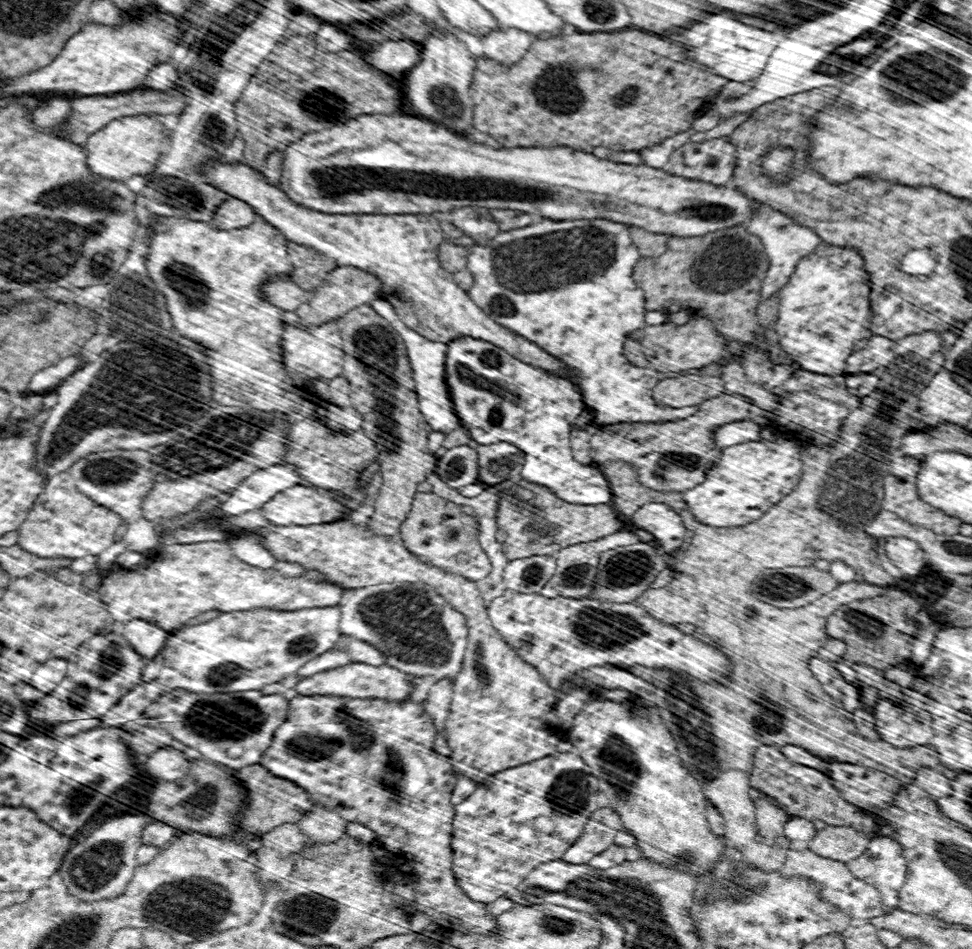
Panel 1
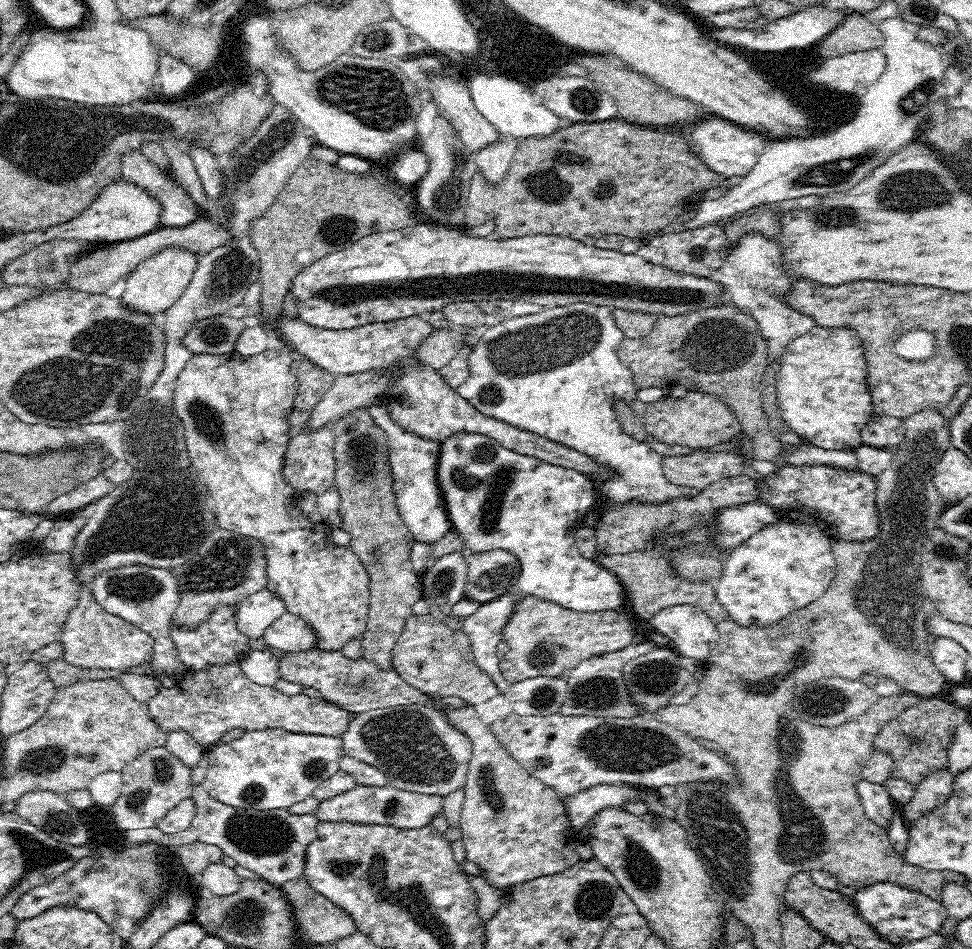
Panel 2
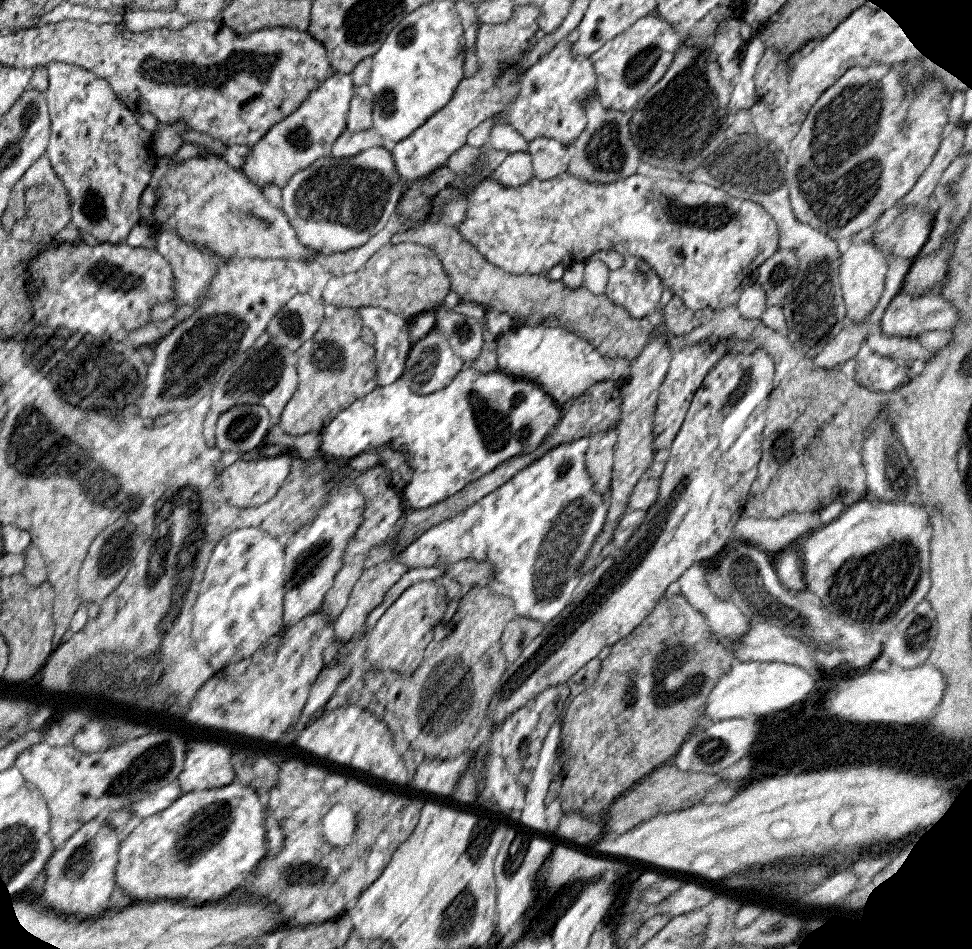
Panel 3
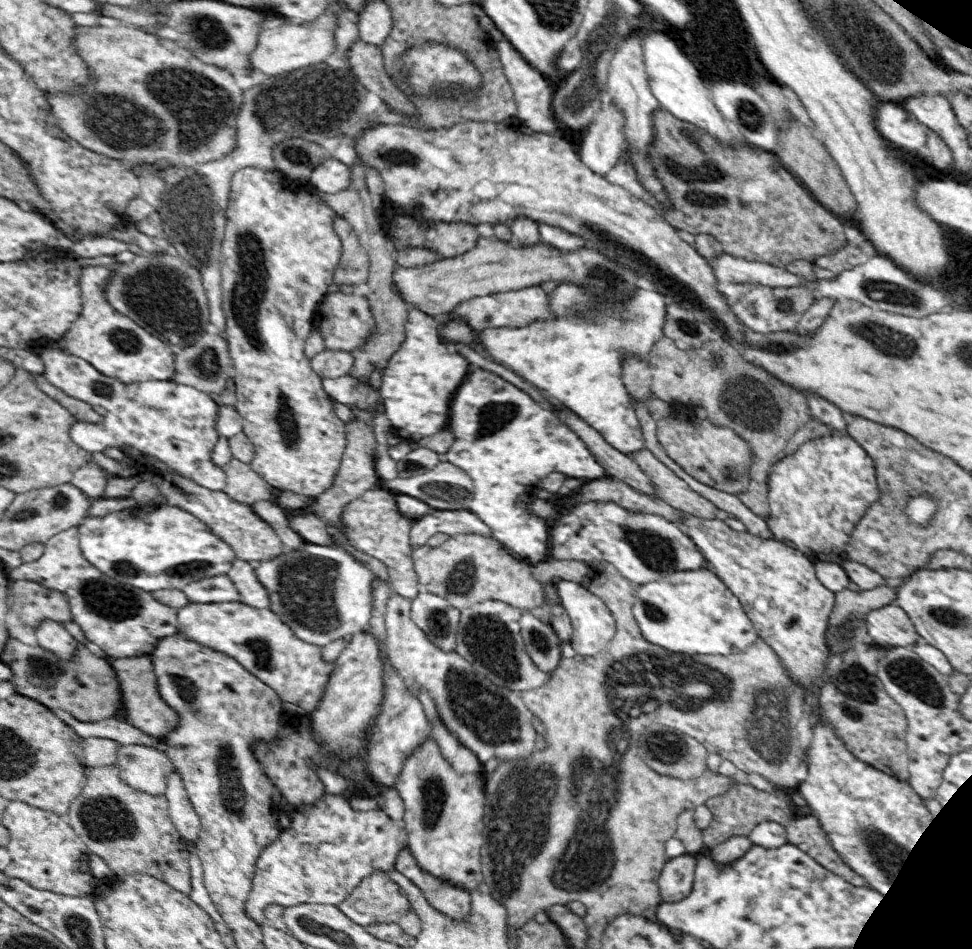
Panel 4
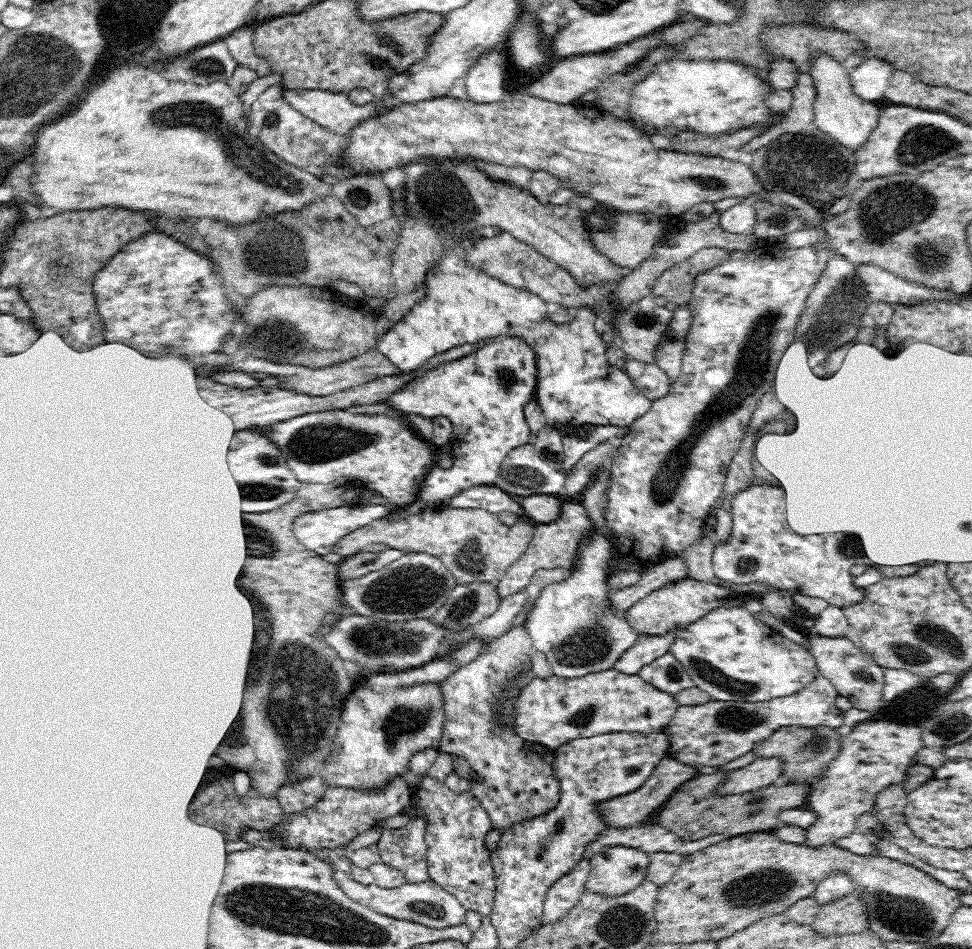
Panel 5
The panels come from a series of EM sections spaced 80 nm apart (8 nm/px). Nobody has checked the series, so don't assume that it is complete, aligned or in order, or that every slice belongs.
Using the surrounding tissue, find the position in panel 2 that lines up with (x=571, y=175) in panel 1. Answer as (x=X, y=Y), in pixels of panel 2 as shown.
(x=558, y=262)

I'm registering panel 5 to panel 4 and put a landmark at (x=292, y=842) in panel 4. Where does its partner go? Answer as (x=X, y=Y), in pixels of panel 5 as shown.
(x=484, y=851)

